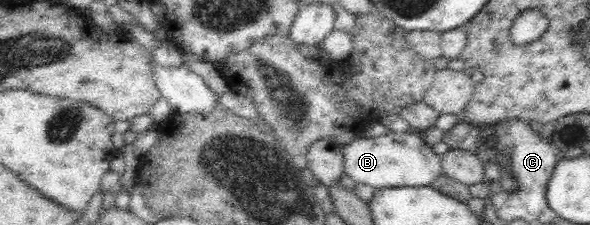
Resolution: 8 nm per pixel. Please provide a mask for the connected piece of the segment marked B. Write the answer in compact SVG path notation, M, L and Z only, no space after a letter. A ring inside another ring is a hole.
M418 128L378 137L354 138L350 144L342 144L341 147L344 155L343 172L355 183L367 184L375 190L427 186L442 175L441 156L424 143L422 130Z

